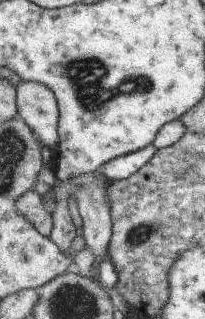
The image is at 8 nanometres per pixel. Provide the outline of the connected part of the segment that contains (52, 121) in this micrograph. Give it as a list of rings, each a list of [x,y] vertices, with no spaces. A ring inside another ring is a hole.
[[[20,80],[17,90],[18,116],[39,135],[44,146],[57,151],[60,109],[55,92],[44,83]]]

